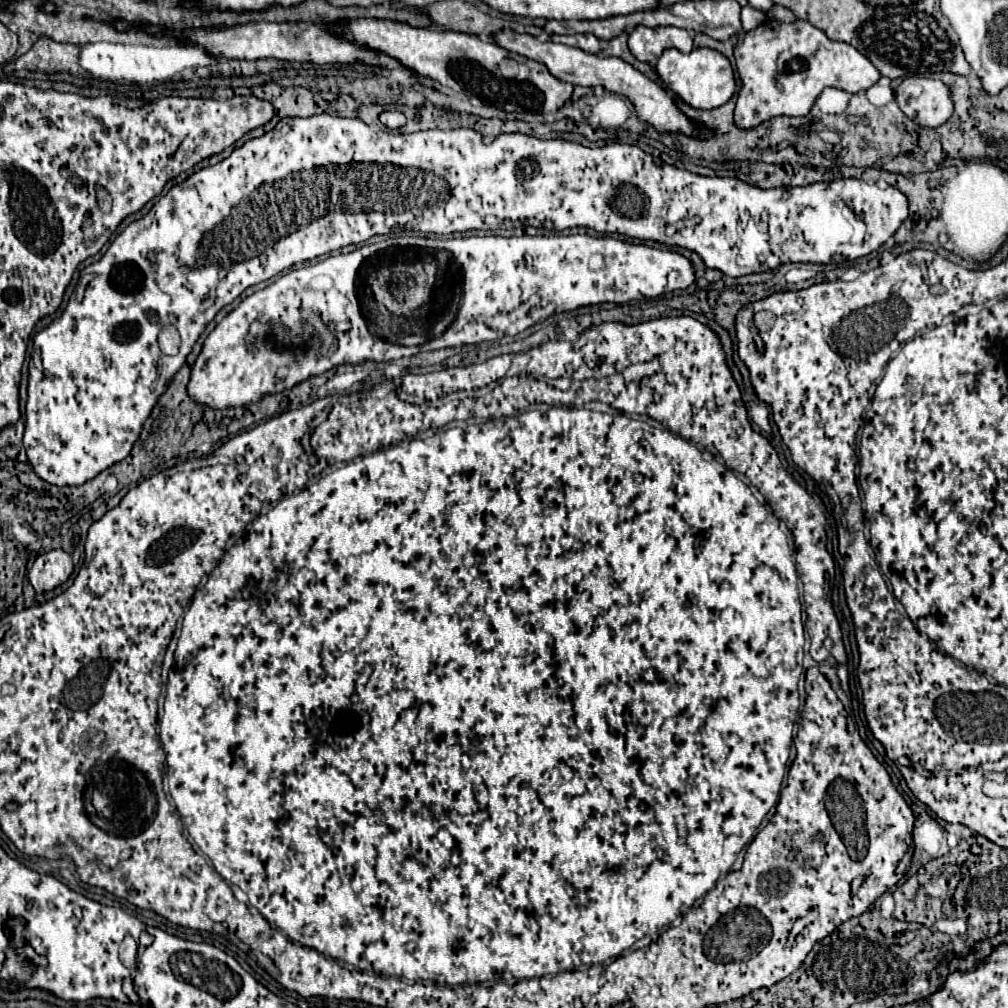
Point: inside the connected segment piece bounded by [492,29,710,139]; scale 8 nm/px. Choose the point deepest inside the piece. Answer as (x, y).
(653, 104)

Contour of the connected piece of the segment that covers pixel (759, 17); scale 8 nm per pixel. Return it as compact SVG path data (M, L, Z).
M744 7L742 9L742 25L744 25L744 31L750 31L750 29L756 29L760 23L766 21L766 15L754 7Z

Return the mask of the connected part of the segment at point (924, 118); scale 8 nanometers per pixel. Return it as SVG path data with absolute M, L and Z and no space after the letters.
M906 77L896 89L896 101L920 127L940 127L954 111L950 87L926 77Z

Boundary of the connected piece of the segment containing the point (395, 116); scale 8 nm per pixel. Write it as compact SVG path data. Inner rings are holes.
M382 111L380 113L380 121L388 127L388 129L400 129L406 125L406 117L402 111Z

